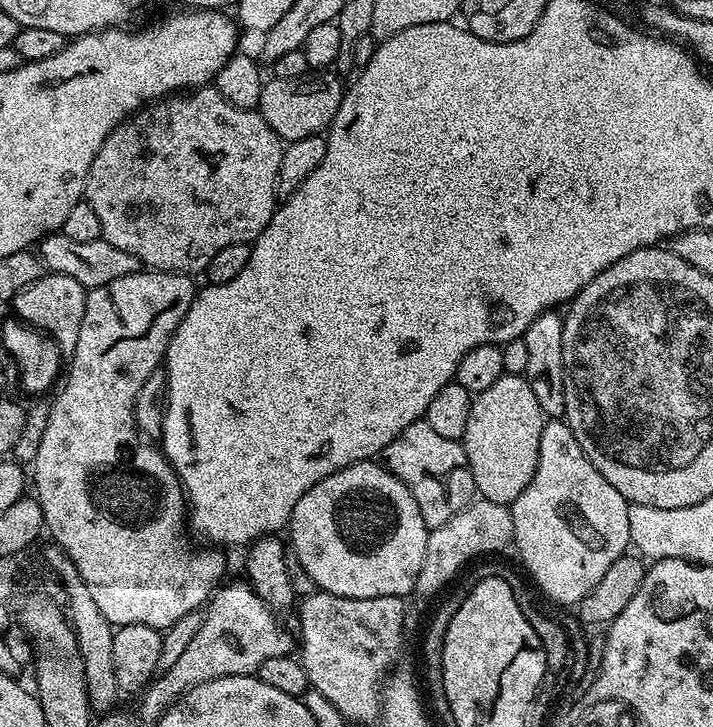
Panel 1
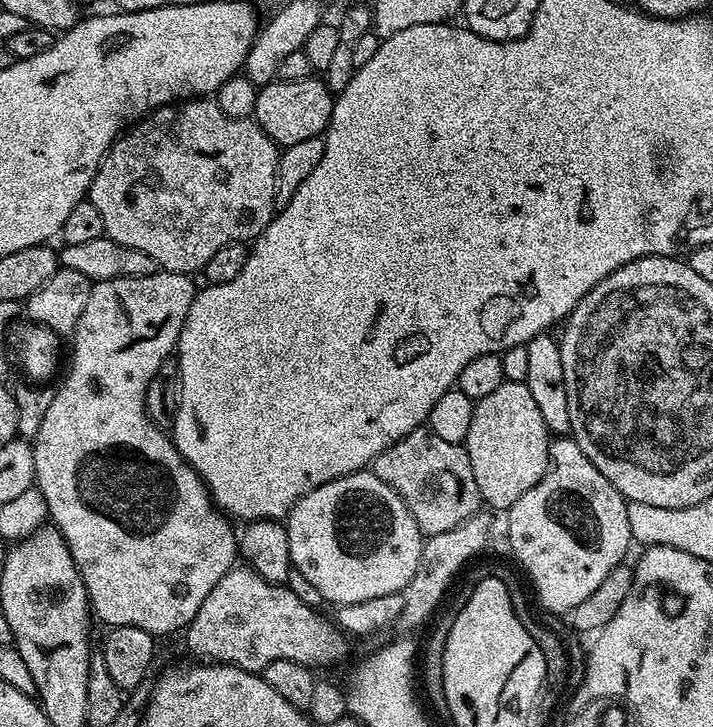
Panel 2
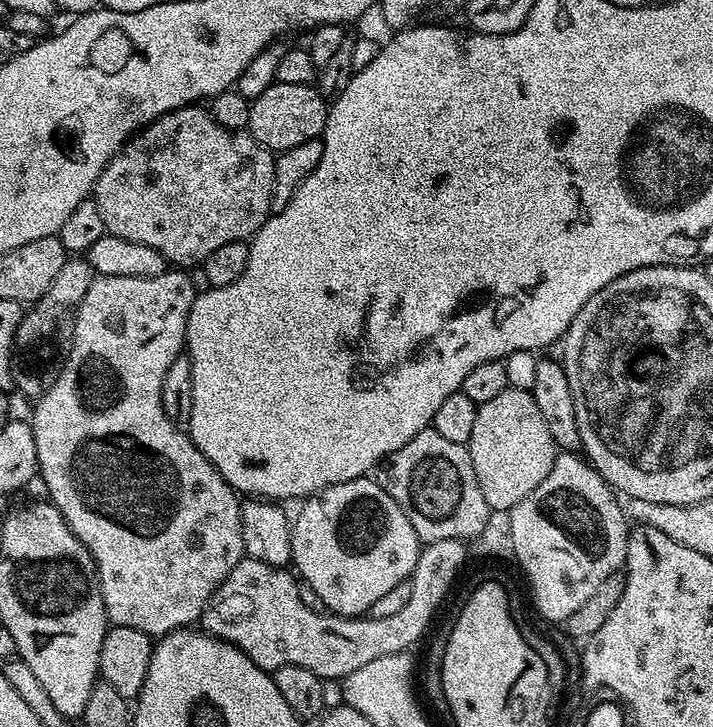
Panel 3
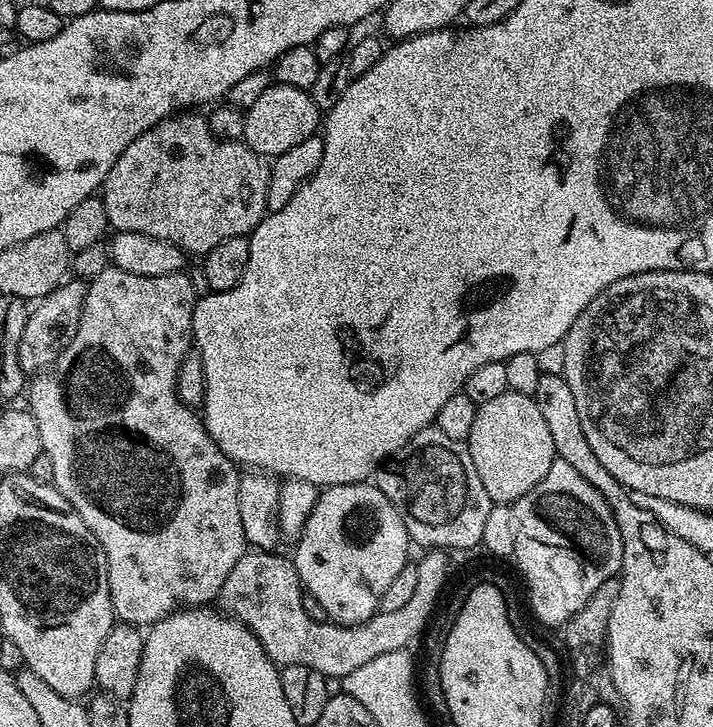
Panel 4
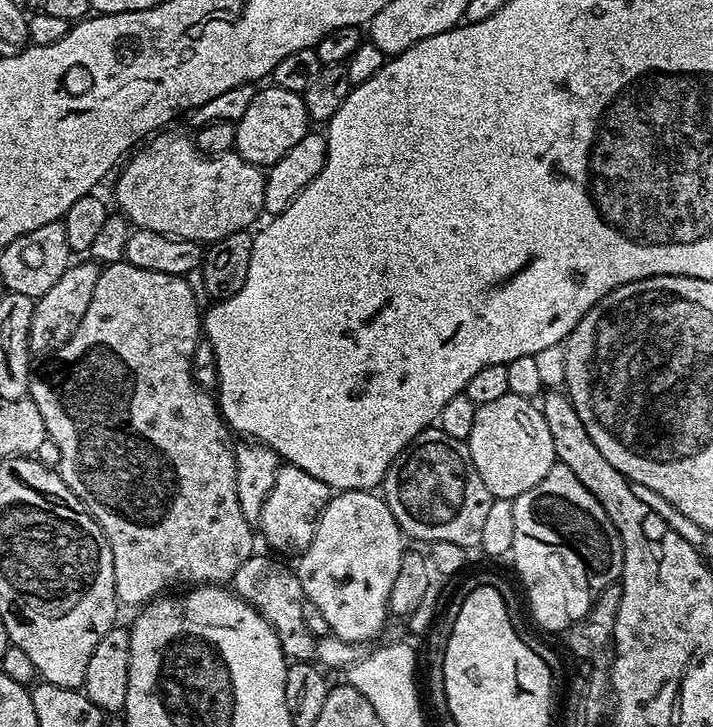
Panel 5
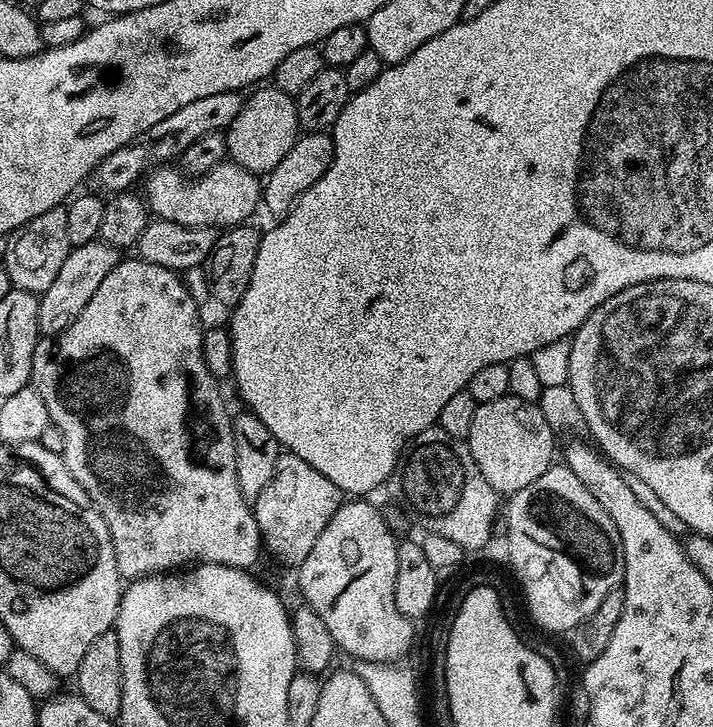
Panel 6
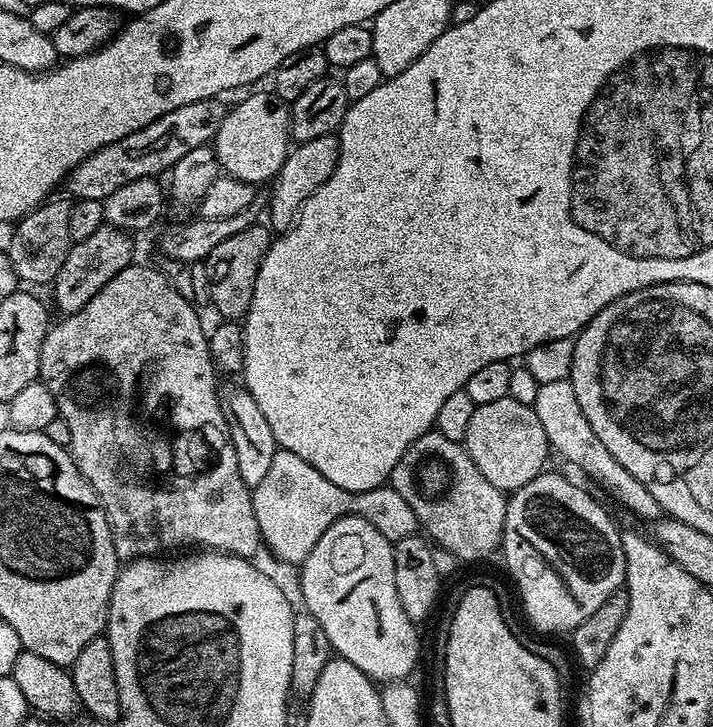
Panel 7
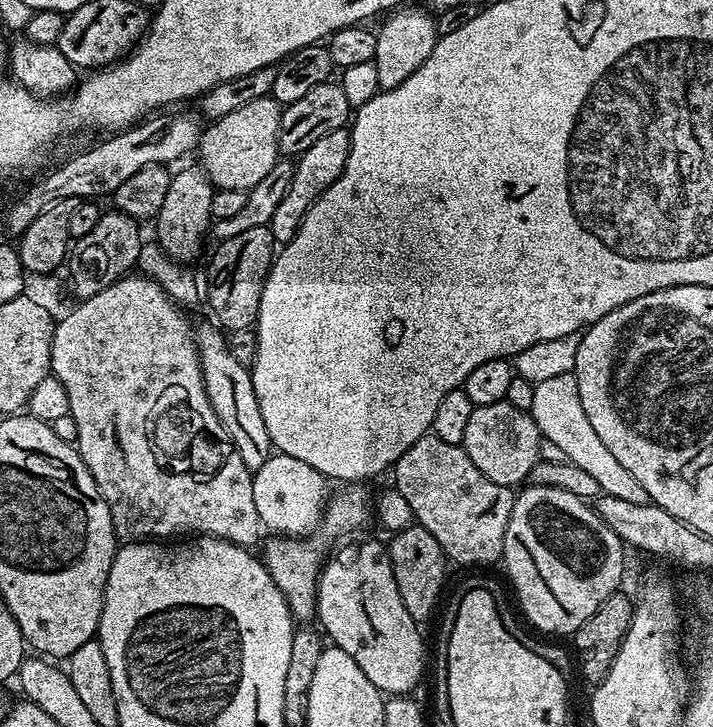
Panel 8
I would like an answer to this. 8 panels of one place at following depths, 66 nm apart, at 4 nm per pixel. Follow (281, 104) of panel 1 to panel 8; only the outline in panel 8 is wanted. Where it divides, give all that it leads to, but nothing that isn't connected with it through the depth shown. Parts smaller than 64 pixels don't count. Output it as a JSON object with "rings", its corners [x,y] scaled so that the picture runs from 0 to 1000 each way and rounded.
{"rings":[[[380,131],[367,135],[356,135],[356,140],[345,140],[345,146],[334,146],[334,151],[323,151],[311,162],[296,166],[288,175],[286,183],[281,186],[278,199],[278,215],[282,215],[283,230],[297,250],[299,260],[307,261],[339,261],[346,264],[348,260],[362,256],[373,239],[386,228],[390,216],[394,213],[393,206],[393,157],[396,144],[388,138],[381,136]]]}

